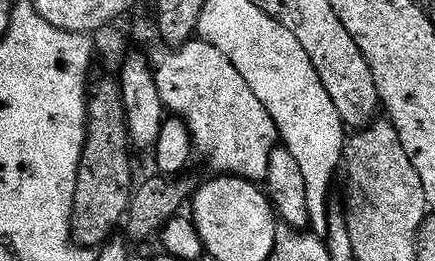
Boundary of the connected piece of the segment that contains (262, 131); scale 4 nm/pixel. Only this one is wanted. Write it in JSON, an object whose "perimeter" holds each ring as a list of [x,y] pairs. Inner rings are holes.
{"perimeter":[[[200,39],[165,52],[169,53],[155,61],[153,78],[166,110],[174,118],[181,118],[189,128],[196,156],[201,156],[214,174],[264,182],[271,151],[279,145],[275,119],[255,99],[255,91],[235,71],[235,63],[223,51]]]}

